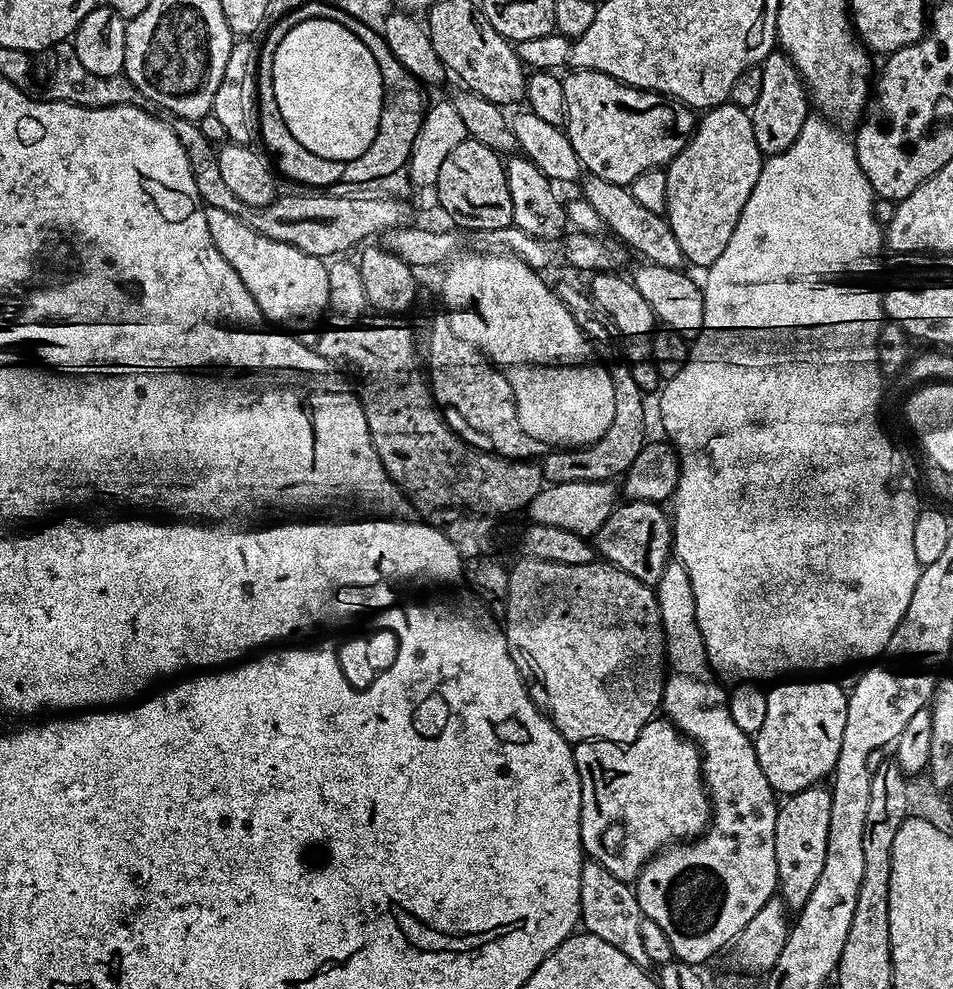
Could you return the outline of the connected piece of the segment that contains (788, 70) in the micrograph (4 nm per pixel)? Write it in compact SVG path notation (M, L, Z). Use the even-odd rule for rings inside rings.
M774 50L758 66L762 70L762 90L750 110L754 142L758 142L758 150L765 157L776 156L798 138L802 122L806 122L810 114L810 97L800 79L800 71L785 52Z

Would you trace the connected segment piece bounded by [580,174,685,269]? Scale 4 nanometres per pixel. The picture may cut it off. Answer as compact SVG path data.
M591 174L587 175L583 182L581 197L591 204L600 215L605 227L609 231L612 230L623 245L630 250L632 248L634 251L640 252L643 255L642 258L649 263L677 269L683 265L685 259L681 247L678 245L674 232L670 230L667 219L661 213L643 209L635 201L631 189L625 185L606 182L605 179Z

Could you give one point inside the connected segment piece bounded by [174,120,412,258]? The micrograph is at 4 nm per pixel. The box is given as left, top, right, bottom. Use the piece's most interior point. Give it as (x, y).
(324, 225)

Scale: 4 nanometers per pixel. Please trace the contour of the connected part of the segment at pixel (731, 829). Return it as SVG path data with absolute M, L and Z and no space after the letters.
M673 558L668 561L666 570L662 570L662 578L654 586L656 597L658 598L658 610L662 614L662 626L664 627L664 655L666 657L666 675L664 678L664 698L662 701L662 712L667 719L675 724L679 732L684 733L697 748L700 749L700 758L702 761L702 771L704 774L704 786L708 790L710 801L710 823L703 833L687 842L676 842L671 846L659 851L651 860L645 864L644 869L634 881L635 894L638 900L638 906L643 912L643 919L652 920L666 933L666 939L670 941L670 950L673 957L687 964L704 966L704 963L711 958L715 952L720 952L729 947L736 935L739 934L766 906L766 902L773 899L777 891L776 882L776 863L774 862L774 826L776 825L776 809L778 807L777 793L773 792L770 782L766 782L766 774L762 774L762 766L758 766L758 754L753 737L738 728L737 723L730 716L730 706L728 705L728 695L725 685L721 683L715 672L712 670L712 664L708 661L706 654L706 642L702 642L702 630L698 630L698 618L694 614L694 590L690 590L690 574L680 565L680 561Z

